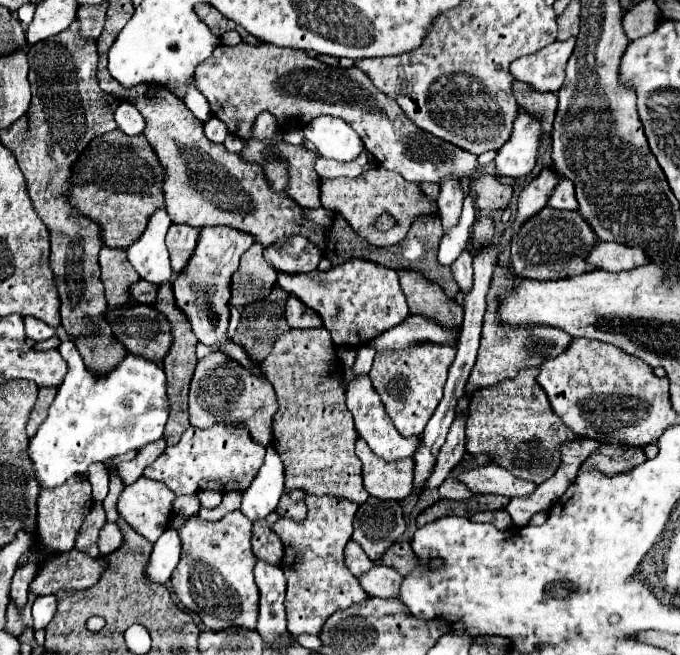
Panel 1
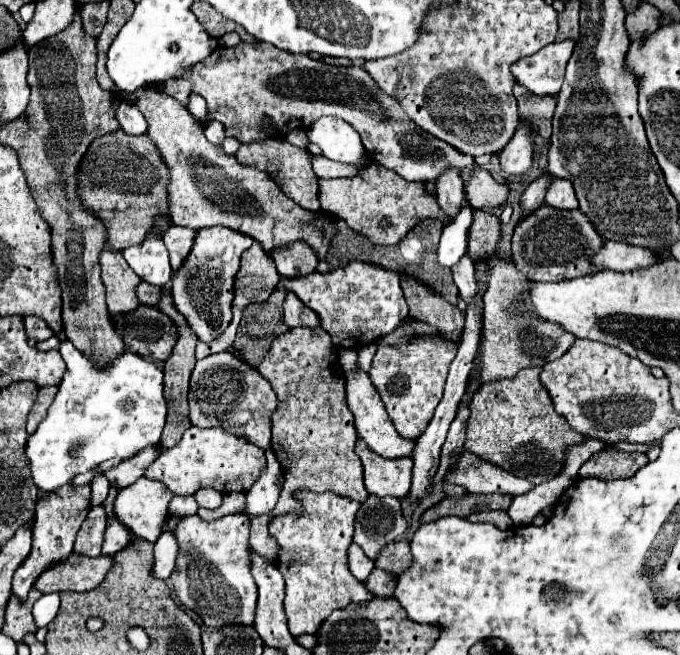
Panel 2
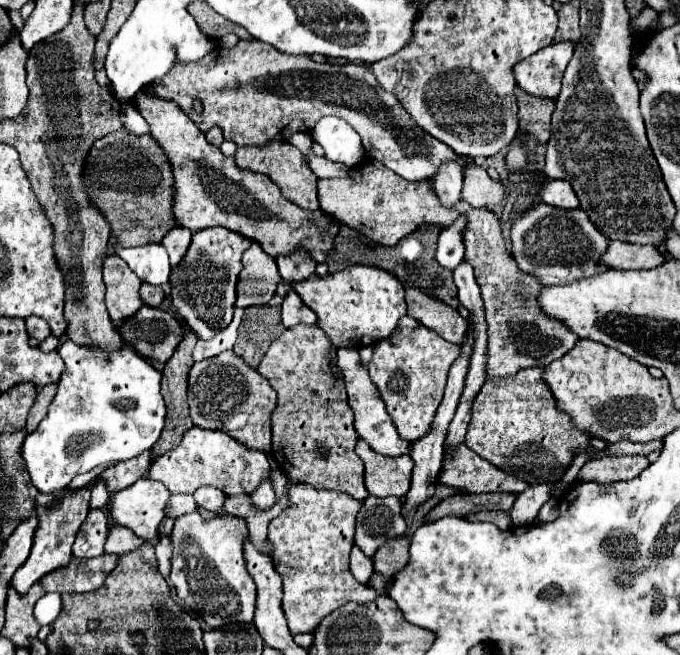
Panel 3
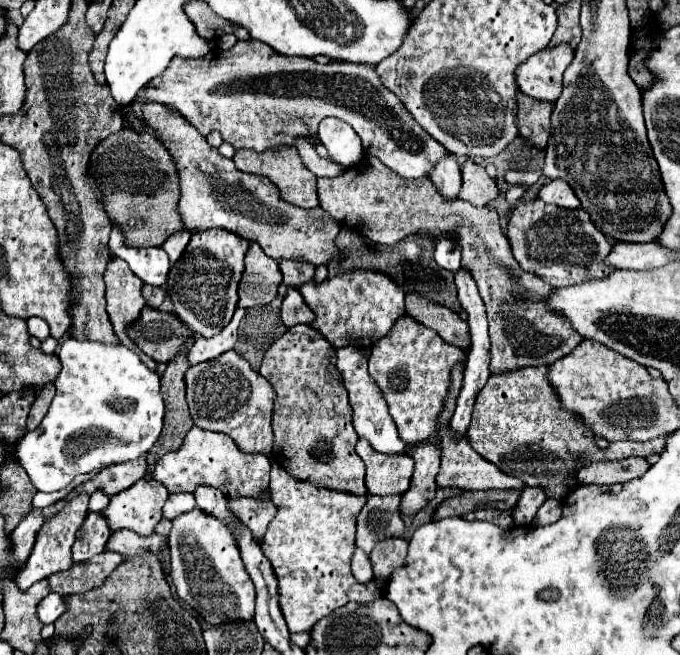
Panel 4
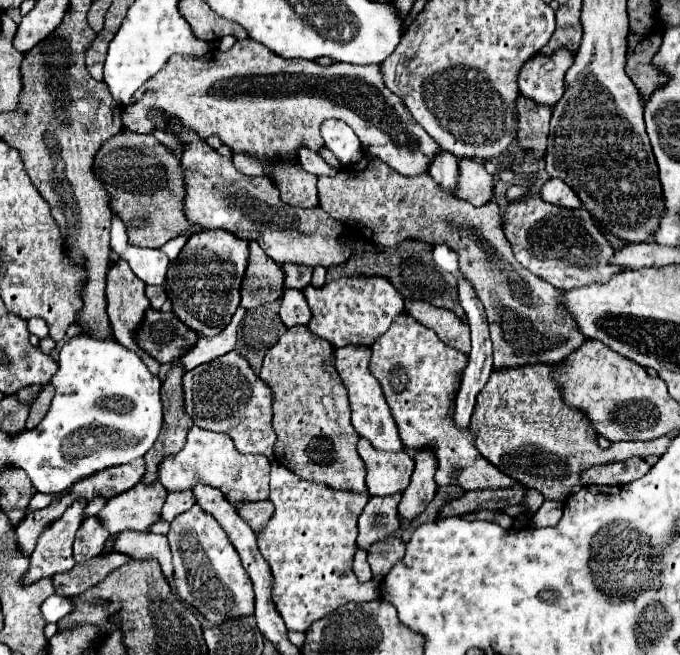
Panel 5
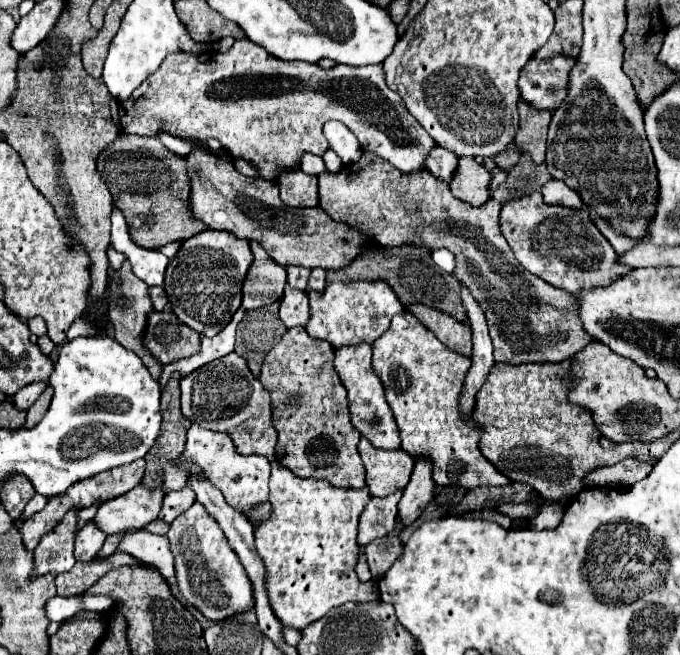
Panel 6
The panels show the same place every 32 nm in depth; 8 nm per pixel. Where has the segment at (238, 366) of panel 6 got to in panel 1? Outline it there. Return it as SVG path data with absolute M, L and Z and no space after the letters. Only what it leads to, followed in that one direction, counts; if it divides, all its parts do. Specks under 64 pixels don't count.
M214 352L202 360L198 360L192 384L190 384L190 424L196 428L210 428L216 422L220 424L244 424L254 442L264 448L270 446L272 440L272 416L278 408L276 394L272 384L256 376L252 370L244 368L236 360L232 360L224 352Z

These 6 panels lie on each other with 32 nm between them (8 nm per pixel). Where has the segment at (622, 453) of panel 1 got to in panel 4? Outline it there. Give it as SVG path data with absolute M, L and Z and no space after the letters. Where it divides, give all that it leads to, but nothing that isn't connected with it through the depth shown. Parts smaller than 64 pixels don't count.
M628 458L614 462L596 462L578 472L580 484L622 484L640 478L648 470L646 458Z

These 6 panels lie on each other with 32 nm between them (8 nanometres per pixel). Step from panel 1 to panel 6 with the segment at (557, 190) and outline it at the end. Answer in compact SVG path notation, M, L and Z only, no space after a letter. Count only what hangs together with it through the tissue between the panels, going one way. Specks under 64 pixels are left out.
M548 180L542 186L542 194L544 194L546 204L558 204L558 206L566 206L566 208L582 208L584 206L578 192L568 188L562 180Z

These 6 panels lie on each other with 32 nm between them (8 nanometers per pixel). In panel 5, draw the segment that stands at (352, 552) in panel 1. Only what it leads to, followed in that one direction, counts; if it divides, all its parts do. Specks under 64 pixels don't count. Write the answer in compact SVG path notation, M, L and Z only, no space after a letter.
M360 548L356 552L356 558L354 558L354 572L358 576L360 582L368 582L372 578L372 572L368 568L368 560L366 560L366 552Z

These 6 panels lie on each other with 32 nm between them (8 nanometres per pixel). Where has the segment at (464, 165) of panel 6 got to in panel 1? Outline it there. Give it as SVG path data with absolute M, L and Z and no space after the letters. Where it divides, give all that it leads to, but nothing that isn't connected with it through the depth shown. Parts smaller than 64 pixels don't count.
M480 174L470 182L470 192L476 196L478 210L502 210L512 198L512 186L500 184L492 174Z

